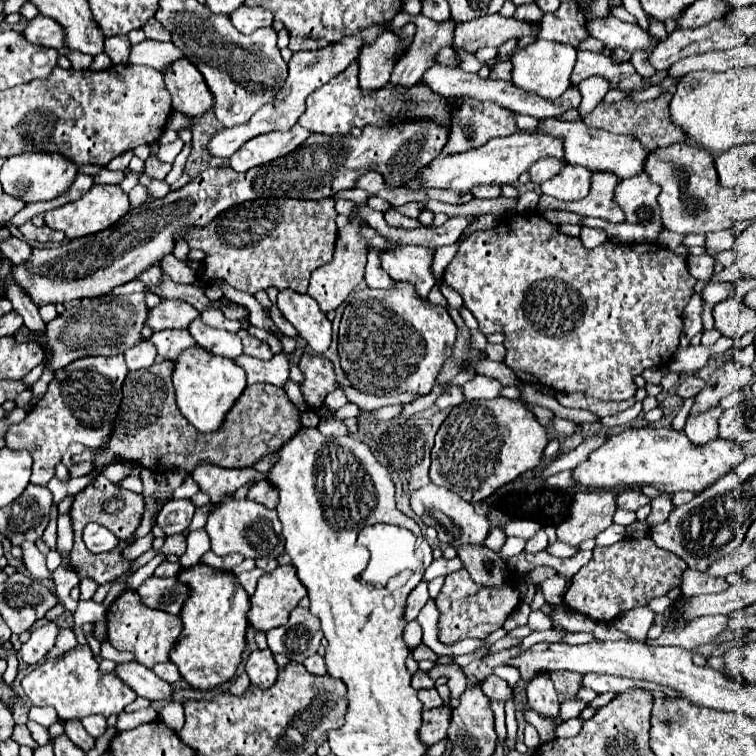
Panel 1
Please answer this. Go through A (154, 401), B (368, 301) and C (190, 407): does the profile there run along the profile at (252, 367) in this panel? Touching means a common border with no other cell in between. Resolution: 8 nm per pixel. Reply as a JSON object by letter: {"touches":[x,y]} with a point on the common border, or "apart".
{"A":{"touches":[266,382]},"B":"apart","C":{"touches":[242,369]}}

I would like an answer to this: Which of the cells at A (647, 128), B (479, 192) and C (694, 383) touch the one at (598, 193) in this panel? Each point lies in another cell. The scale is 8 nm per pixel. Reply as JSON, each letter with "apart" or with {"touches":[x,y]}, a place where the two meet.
{"A":"apart","B":"apart","C":"apart"}

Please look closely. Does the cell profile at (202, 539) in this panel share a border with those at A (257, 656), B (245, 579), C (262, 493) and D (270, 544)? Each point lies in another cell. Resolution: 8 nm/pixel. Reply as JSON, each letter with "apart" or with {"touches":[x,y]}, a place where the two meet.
{"A":"apart","B":"apart","C":"apart","D":{"touches":[209,537]}}

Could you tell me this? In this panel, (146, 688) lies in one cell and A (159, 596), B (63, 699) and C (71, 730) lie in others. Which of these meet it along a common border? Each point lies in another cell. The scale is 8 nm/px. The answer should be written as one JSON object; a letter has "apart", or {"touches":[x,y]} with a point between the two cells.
{"A":"apart","B":{"touches":[126,684]},"C":"apart"}

